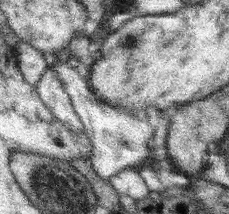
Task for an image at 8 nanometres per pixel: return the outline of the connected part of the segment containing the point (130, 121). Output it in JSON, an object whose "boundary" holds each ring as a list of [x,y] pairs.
{"boundary":[[[57,62],[51,65],[51,70],[59,77],[64,91],[69,95],[75,114],[81,119],[83,129],[88,139],[92,142],[92,157],[89,163],[100,179],[109,179],[124,169],[138,168],[148,158],[154,128],[139,115],[132,115],[123,108],[108,105],[98,99],[87,84],[87,78],[82,77],[76,68],[67,62]]]}

